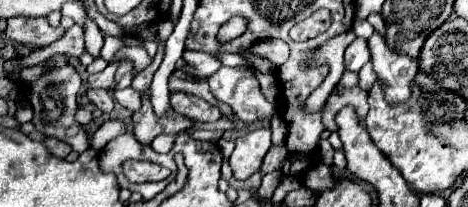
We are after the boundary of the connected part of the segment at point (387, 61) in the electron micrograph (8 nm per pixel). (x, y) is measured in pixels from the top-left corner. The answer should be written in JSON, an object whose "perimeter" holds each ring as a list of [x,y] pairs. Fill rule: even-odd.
{"perimeter":[[[378,33],[368,39],[368,45],[372,51],[372,65],[384,85],[386,99],[394,103],[406,101],[406,97],[410,97],[412,77],[418,73],[418,59],[392,51]]]}

